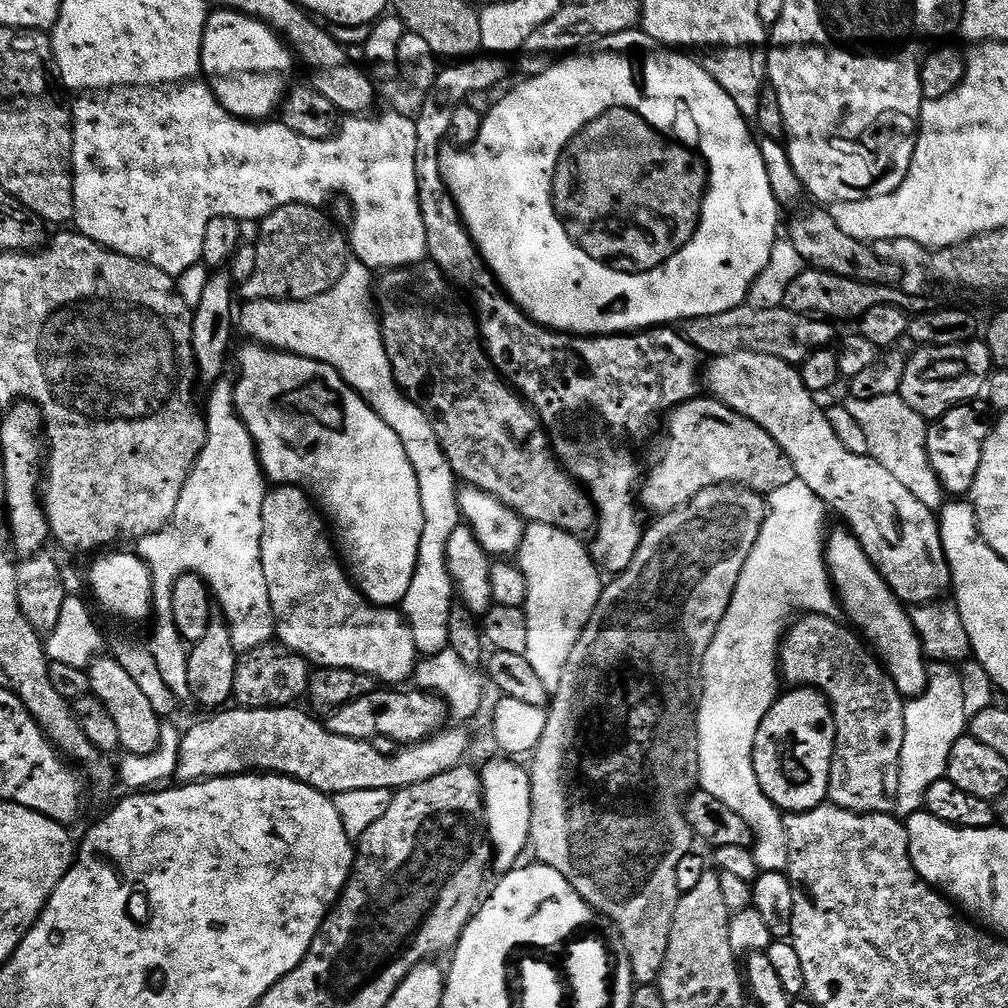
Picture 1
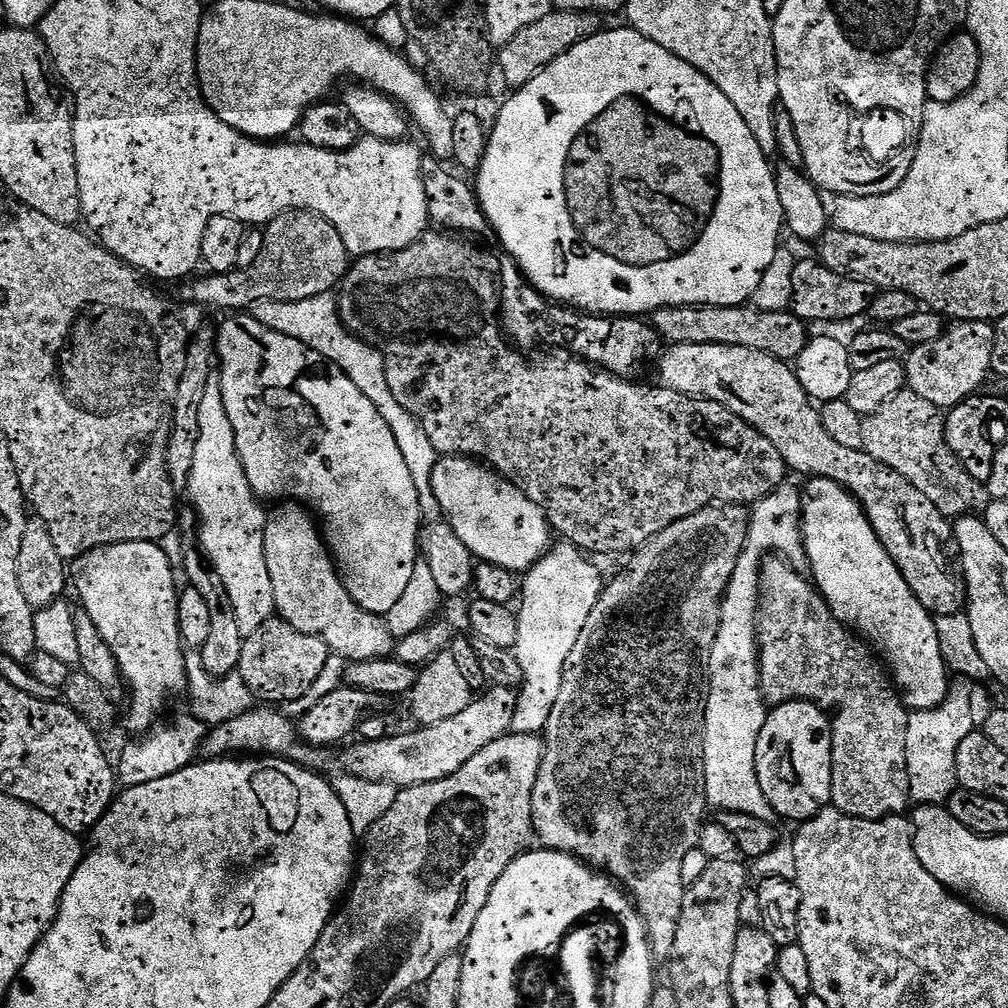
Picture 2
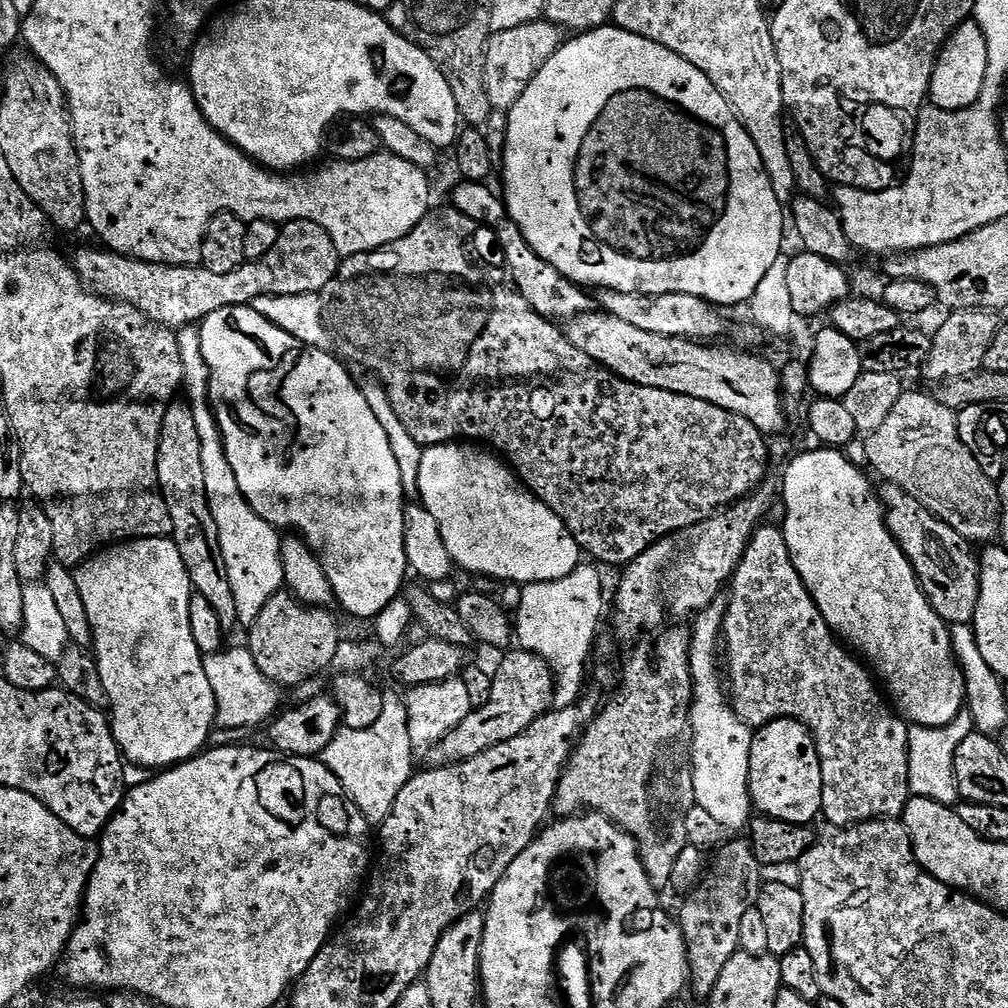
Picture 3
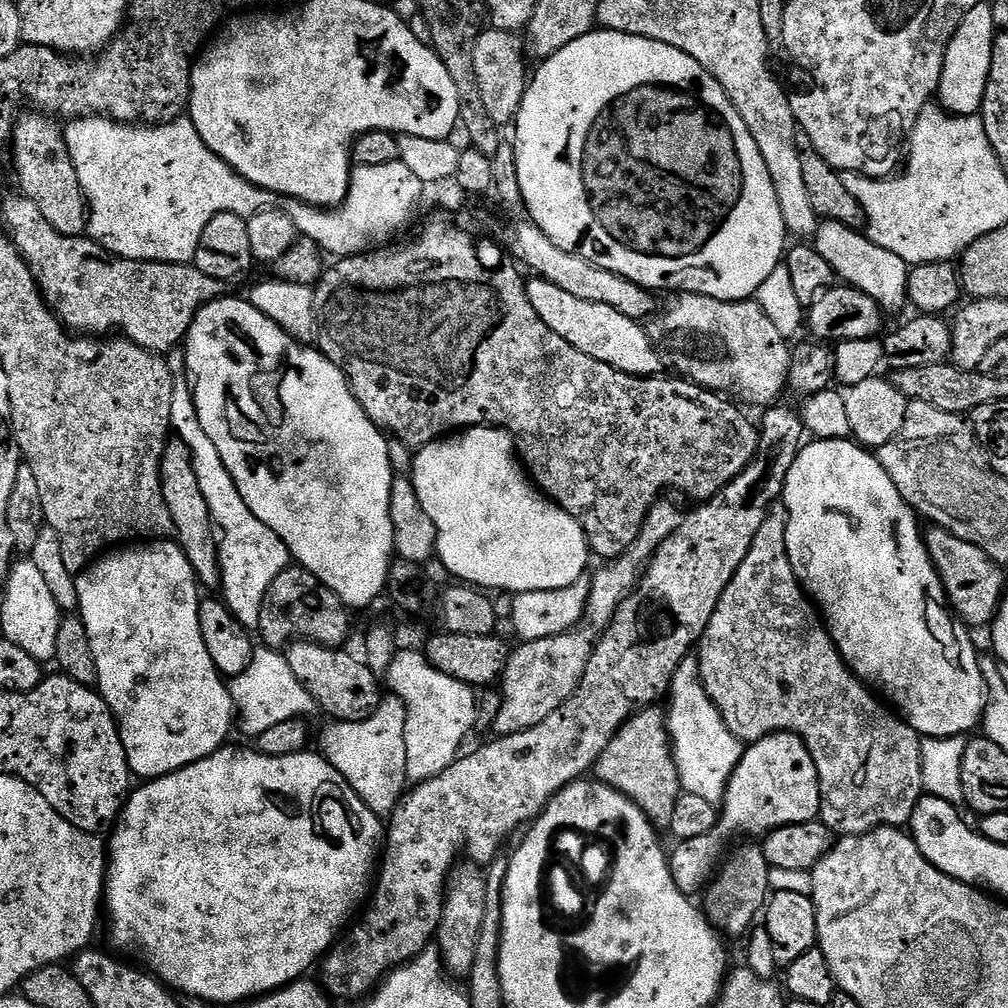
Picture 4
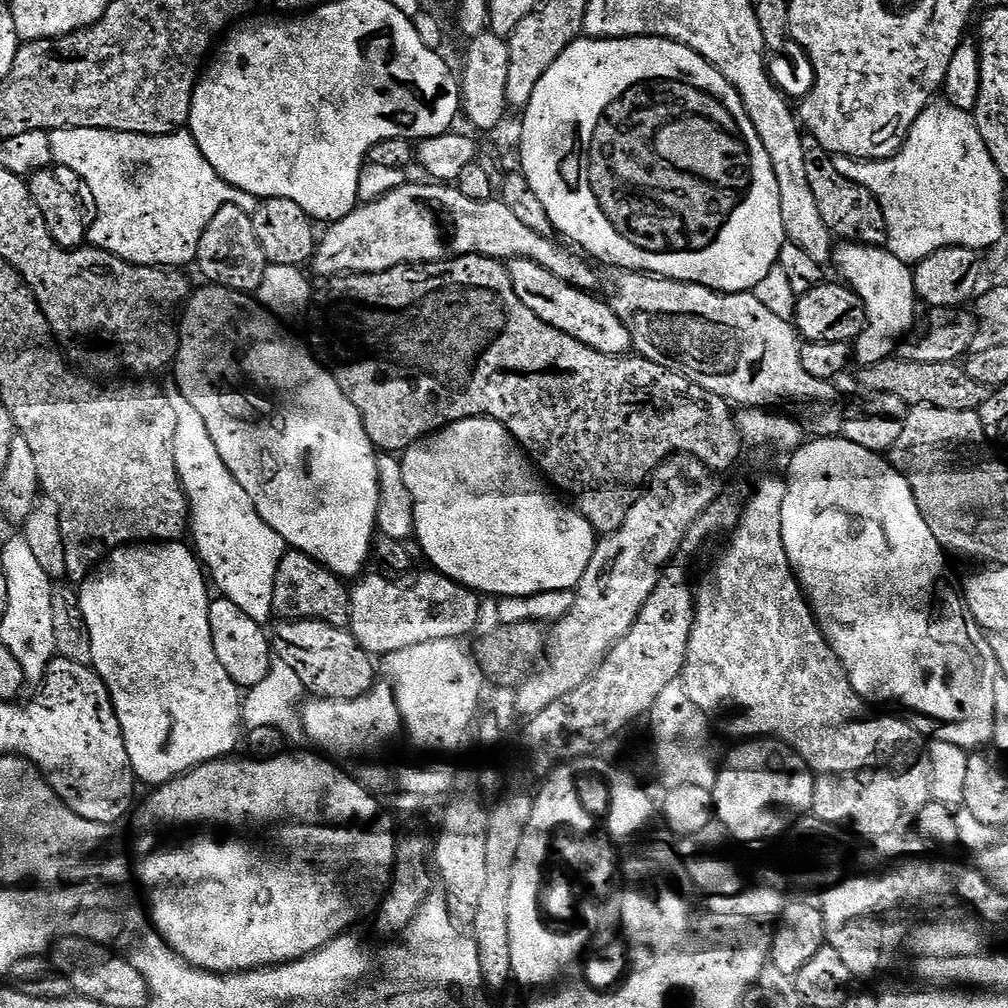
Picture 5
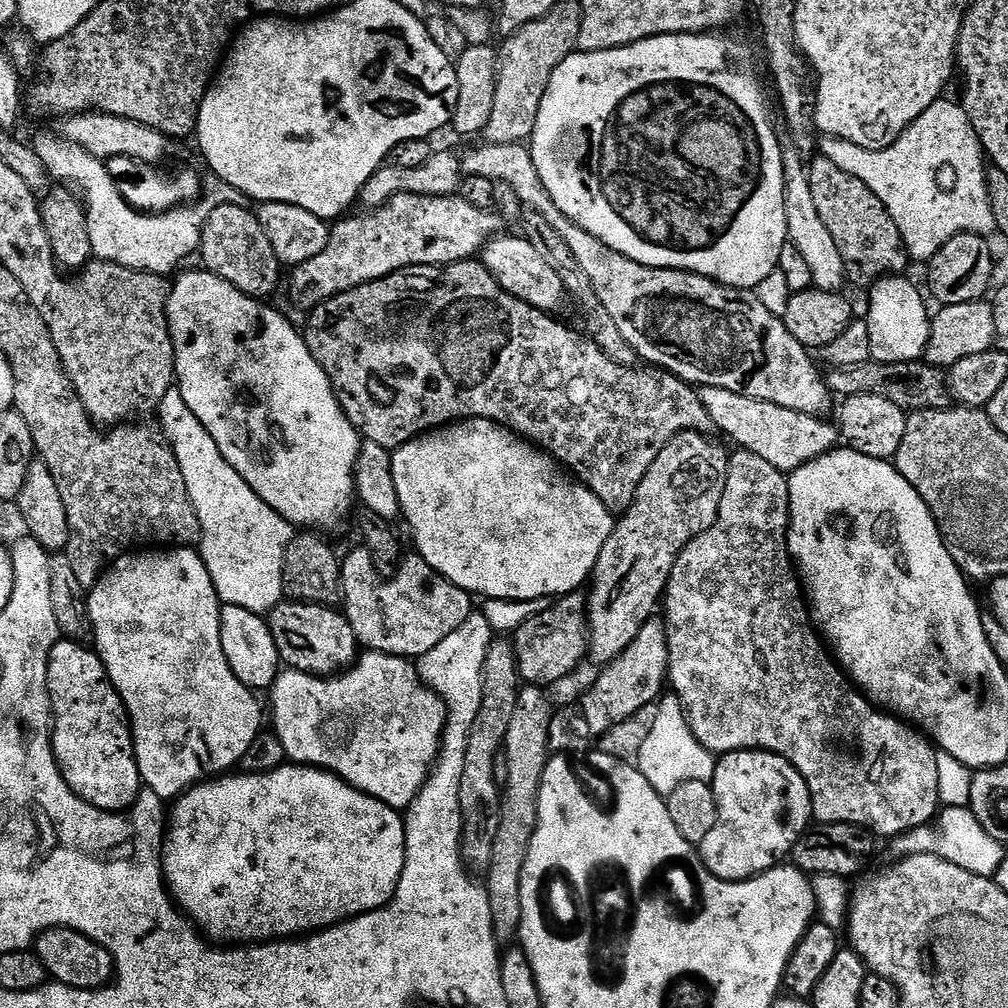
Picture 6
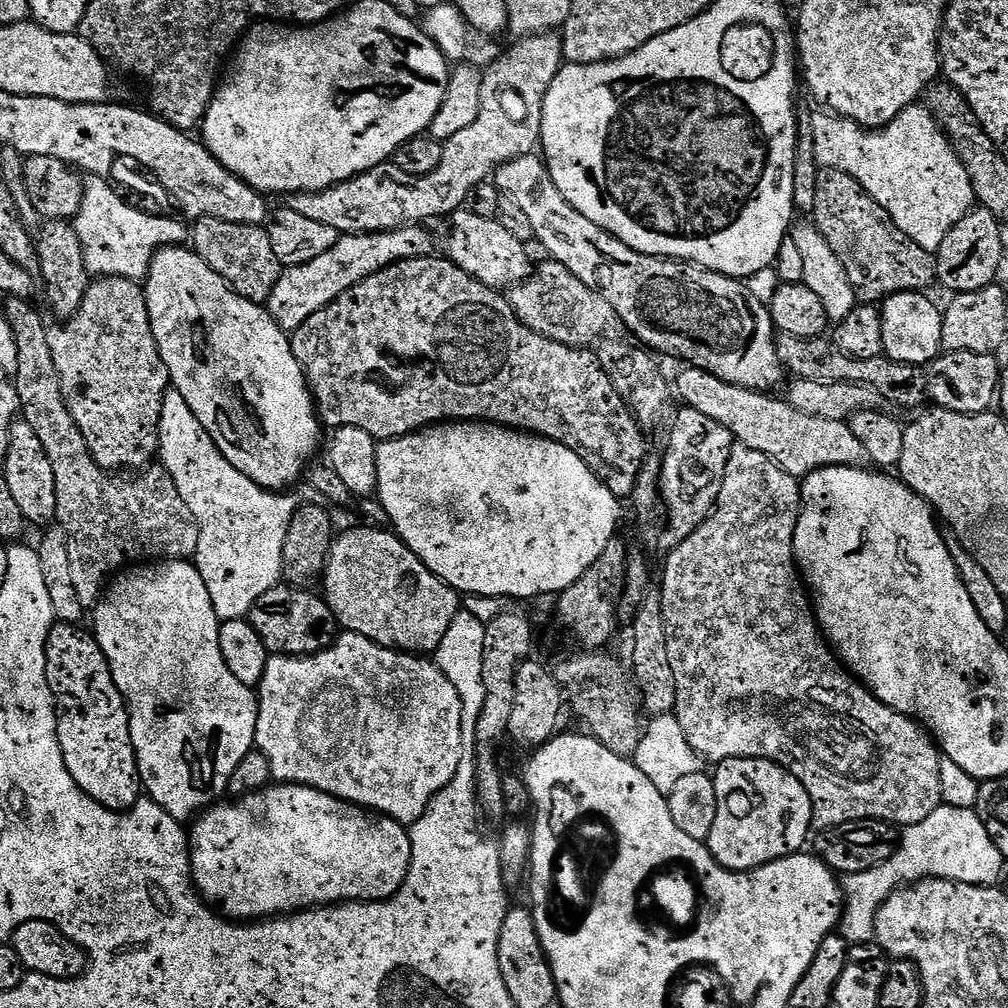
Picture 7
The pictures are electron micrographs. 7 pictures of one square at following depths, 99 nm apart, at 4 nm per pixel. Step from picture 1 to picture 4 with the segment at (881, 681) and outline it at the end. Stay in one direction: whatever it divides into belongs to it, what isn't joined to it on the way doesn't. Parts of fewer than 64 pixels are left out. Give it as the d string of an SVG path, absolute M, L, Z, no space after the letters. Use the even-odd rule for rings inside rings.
M773 506L768 511L768 517L762 522L762 528L758 530L758 538L750 546L750 554L738 566L738 574L726 586L722 598L718 602L718 610L714 610L714 618L710 618L710 626L702 634L698 645L698 659L700 661L700 680L714 706L722 714L726 726L741 742L760 740L771 732L792 732L810 750L810 758L814 758L814 766L818 770L818 782L820 783L820 814L825 826L834 834L840 836L857 836L863 832L873 832L876 828L899 828L907 825L914 814L914 806L918 806L921 796L925 795L923 784L923 758L920 749L922 737L895 711L889 710L874 695L873 689L864 681L859 680L849 668L846 661L840 657L840 651L834 646L828 629L824 627L818 609L806 595L800 583L796 580L794 570L790 566L790 558L786 550L786 526L788 525L788 511L782 506Z

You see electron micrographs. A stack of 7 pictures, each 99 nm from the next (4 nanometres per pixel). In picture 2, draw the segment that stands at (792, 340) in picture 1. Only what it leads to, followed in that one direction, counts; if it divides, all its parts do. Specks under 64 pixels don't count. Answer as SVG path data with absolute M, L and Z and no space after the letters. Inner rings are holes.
M670 306L651 313L650 323L657 337L669 345L717 344L718 346L746 346L750 350L762 350L770 358L794 362L808 345L809 325L791 312L764 312L761 308L741 306L719 308L718 306Z

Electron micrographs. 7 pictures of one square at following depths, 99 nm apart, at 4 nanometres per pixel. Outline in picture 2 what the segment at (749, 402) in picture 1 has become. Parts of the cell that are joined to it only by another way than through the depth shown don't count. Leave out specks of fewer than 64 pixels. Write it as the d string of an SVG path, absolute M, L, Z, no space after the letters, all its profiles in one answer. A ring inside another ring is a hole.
M674 344L665 349L660 360L659 383L663 387L726 406L726 410L738 414L738 418L770 438L774 450L782 454L793 473L838 482L864 508L886 554L894 558L894 566L906 578L906 586L910 586L914 598L926 606L929 614L939 618L959 616L965 611L968 591L949 517L941 514L922 490L906 482L902 474L882 466L878 458L834 442L826 434L821 409L802 390L802 382L798 382L791 363L746 346Z

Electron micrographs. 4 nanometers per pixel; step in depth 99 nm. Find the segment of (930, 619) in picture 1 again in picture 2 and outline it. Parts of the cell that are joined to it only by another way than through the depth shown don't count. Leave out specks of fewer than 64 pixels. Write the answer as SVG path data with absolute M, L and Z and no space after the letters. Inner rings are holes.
M967 615L959 616L941 616L936 620L936 629L938 630L938 646L942 646L942 658L949 673L965 678L956 677L948 685L948 694L936 708L928 711L913 711L907 722L906 730L906 764L907 776L910 782L909 799L918 806L940 806L943 805L948 797L957 789L957 747L963 738L975 731L976 725L973 722L971 713L970 694L973 690L972 682L980 682L983 676L989 675L986 662L982 662L982 654L978 654L978 646L974 642L974 630L970 630L970 622Z

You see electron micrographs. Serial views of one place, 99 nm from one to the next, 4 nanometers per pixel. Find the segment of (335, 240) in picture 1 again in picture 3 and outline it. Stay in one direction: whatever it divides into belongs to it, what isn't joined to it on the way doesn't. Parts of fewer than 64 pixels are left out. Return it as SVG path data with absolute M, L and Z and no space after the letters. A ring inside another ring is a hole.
M295 220L283 225L278 234L278 242L274 242L274 247L270 250L270 254L266 254L261 260L249 260L239 270L230 270L230 274L214 274L211 270L206 270L203 266L194 264L159 264L158 262L146 262L145 260L131 260L130 257L123 256L117 252L109 252L100 246L95 247L82 249L77 254L76 260L74 256L74 267L80 275L80 281L84 284L84 287L96 296L105 296L108 300L121 300L123 304L134 306L138 310L142 310L142 314L146 314L148 320L173 330L199 325L201 320L206 319L210 314L214 314L214 310L222 310L226 306L255 305L256 300L263 296L293 296L294 294L310 294L311 292L318 294L338 274L342 259L339 250L334 246L334 238L330 238L330 234L326 234L326 230L322 230L322 226L318 226L318 222L310 222L309 220Z

